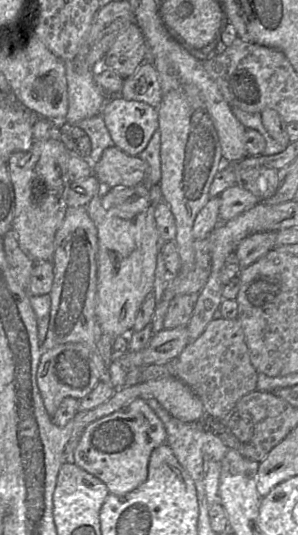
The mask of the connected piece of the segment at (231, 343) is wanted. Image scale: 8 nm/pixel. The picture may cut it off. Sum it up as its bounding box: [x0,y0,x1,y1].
[166,319,258,420]

